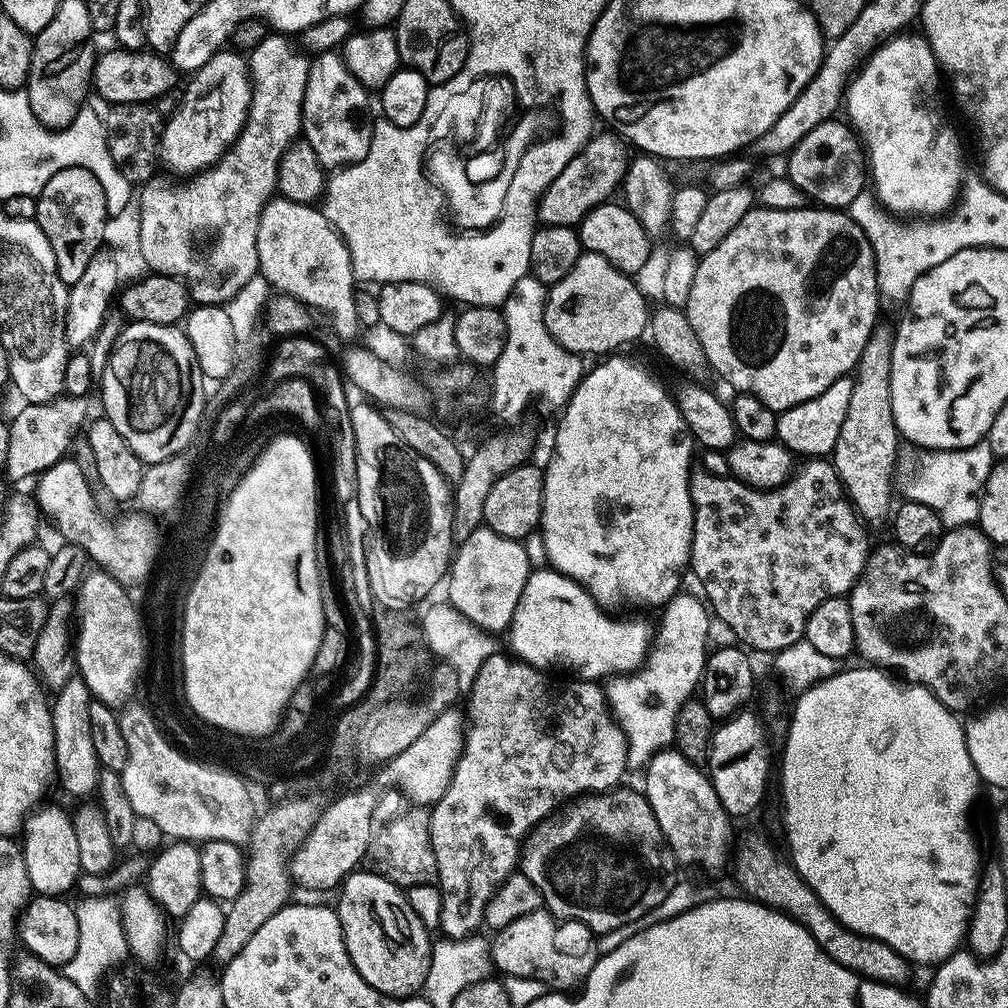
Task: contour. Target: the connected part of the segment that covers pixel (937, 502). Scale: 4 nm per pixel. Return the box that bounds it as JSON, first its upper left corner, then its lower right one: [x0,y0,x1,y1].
[904,448,990,529]

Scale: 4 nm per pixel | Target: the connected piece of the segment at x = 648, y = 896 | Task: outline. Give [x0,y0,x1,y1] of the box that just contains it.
[518,787,678,934]

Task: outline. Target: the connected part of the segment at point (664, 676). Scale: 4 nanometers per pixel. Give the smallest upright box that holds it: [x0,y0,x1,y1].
[606,594,710,770]

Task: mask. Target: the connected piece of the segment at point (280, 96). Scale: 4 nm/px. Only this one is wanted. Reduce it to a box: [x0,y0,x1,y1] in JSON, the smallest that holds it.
[139,34,310,306]

